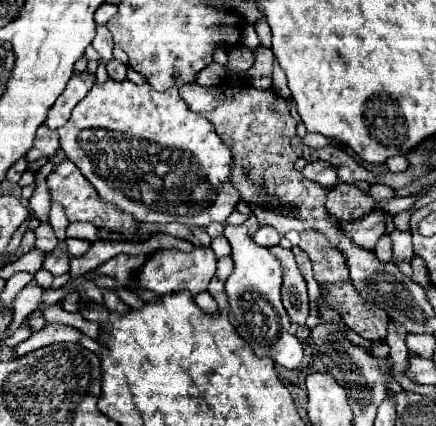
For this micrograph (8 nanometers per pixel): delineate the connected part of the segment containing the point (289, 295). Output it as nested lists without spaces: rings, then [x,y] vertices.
[[[269,246],[269,252],[279,258],[283,268],[283,286],[281,289],[282,303],[287,306],[291,322],[305,326],[307,320],[307,286],[301,276],[301,270],[297,268],[295,256],[291,250],[285,250],[281,246]]]

